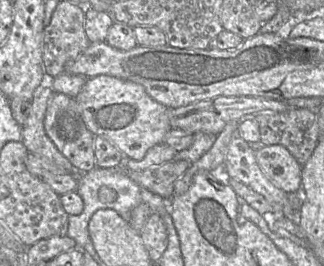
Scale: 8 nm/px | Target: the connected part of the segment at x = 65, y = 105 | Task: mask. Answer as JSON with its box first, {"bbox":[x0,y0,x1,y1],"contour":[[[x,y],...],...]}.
{"bbox":[44,92,97,172],"contour":[[[56,92],[51,94],[44,117],[44,129],[58,151],[79,172],[89,172],[97,166],[94,153],[94,135],[83,122],[73,97]]]}

